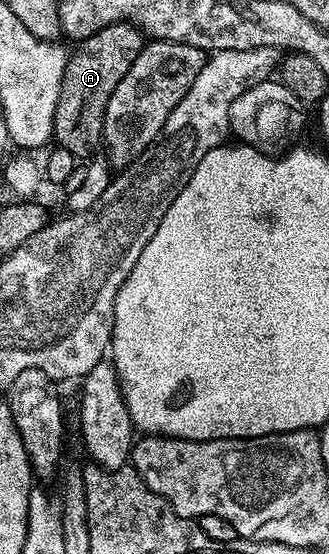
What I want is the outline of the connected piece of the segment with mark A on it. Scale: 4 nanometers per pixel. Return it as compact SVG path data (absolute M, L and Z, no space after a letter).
M116 22L90 38L80 39L77 51L69 54L69 62L65 66L65 79L59 92L59 100L55 108L53 138L62 147L69 148L81 134L85 126L85 114L93 114L93 126L97 132L105 129L105 105L111 100L111 92L119 84L124 70L135 64L135 56L144 48L146 39L136 26L127 22Z

